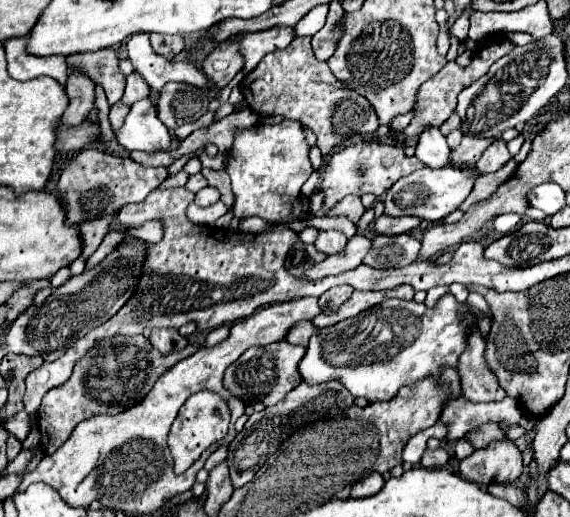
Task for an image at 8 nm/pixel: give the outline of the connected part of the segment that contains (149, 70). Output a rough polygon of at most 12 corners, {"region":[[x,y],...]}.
{"region":[[149,33],[131,35],[127,53],[151,89],[167,81],[199,89],[213,81],[195,65],[159,57]]}

